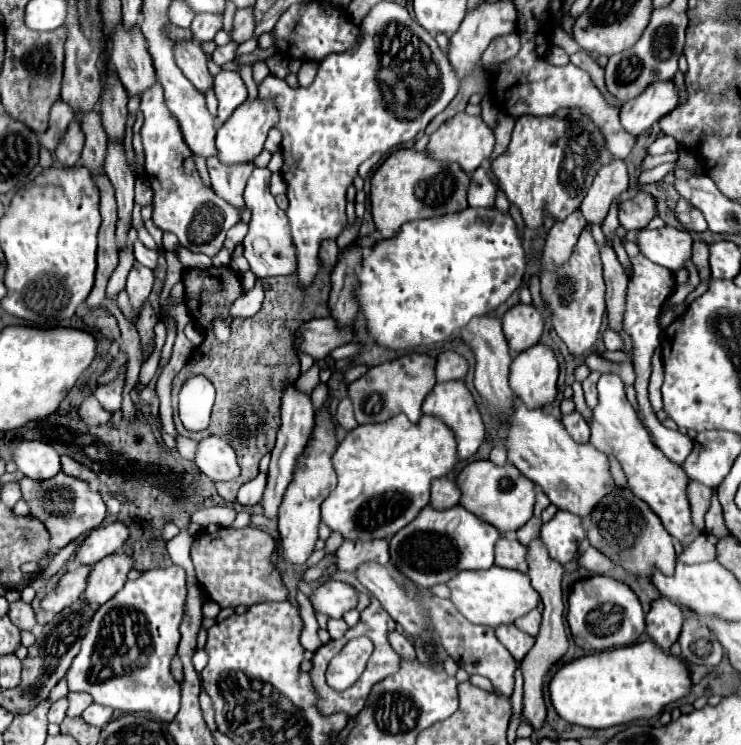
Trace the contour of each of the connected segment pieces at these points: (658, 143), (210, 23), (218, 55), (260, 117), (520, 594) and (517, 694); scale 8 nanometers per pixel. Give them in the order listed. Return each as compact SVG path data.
M662 136L655 140L648 148L650 155L661 155L678 151L678 142L672 136Z
M202 12L194 18L192 22L192 32L194 32L194 38L198 42L210 42L214 40L216 32L222 30L222 16L220 14L208 14L208 12Z
M230 40L226 46L216 46L216 50L212 52L213 62L216 62L218 66L232 62L236 58L236 48L238 48L238 44L234 40Z
M260 96L254 100L246 100L236 108L236 112L230 114L230 118L218 128L216 132L216 148L218 148L218 158L224 164L240 164L240 162L252 162L264 146L266 134L270 128L274 128L278 122L278 110L272 104L272 100L262 100Z
M492 566L488 570L466 570L454 576L448 582L452 590L452 602L460 612L474 624L490 624L492 628L500 624L514 624L518 618L526 616L530 610L538 608L540 596L530 586L528 574L518 570L508 570L500 566Z
M520 666L515 671L515 686L514 694L510 696L510 706L512 706L512 718L514 716L520 716L520 710L522 710L522 700L523 700L523 674L520 672Z

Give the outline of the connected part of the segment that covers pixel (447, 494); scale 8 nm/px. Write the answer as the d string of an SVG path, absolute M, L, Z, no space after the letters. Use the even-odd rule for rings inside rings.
M436 478L432 482L432 492L430 492L430 506L436 510L446 510L456 506L460 500L460 490L456 488L454 480L450 478Z

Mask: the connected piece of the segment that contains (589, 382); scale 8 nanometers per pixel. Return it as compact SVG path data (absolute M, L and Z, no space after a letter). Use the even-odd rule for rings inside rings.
M591 372L590 375L582 382L584 397L586 404L591 409L598 404L597 382L601 374L599 372Z

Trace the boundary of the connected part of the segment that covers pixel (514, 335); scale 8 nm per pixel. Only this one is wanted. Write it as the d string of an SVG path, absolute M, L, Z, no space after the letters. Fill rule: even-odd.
M532 304L512 306L502 318L502 328L508 346L514 352L522 352L534 346L542 336L542 324L544 324L544 316Z

